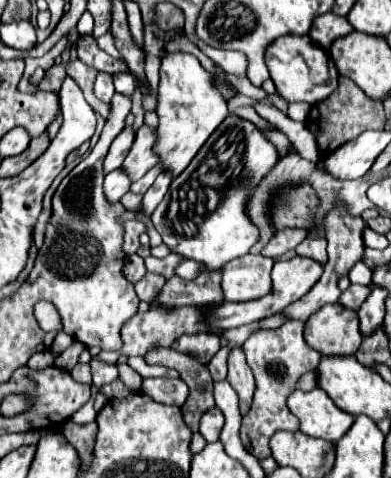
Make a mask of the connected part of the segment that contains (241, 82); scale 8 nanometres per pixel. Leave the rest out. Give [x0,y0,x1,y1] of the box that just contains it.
[224,72,267,101]

